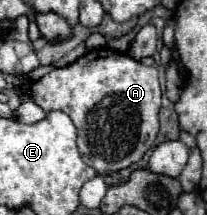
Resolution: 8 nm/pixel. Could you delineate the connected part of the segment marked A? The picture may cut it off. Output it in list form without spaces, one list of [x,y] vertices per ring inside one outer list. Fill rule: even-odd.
[[[108,46],[94,48],[66,68],[54,68],[46,76],[32,82],[32,100],[48,114],[62,110],[68,114],[78,130],[78,150],[82,160],[100,176],[124,170],[136,164],[152,146],[158,136],[158,110],[160,110],[160,82],[156,66],[144,66],[128,54],[110,50]]]

